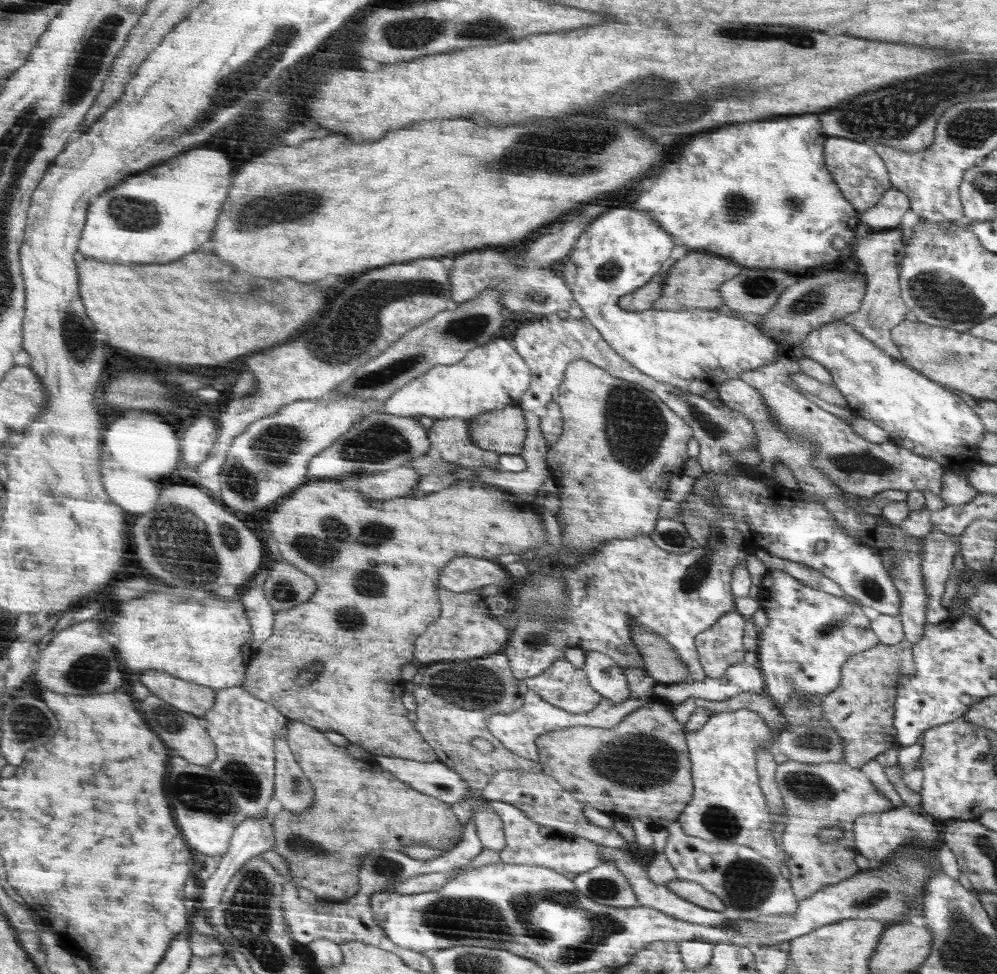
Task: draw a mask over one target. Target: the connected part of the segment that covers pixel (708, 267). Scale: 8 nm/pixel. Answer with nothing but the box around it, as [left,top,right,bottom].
[653,250,744,311]

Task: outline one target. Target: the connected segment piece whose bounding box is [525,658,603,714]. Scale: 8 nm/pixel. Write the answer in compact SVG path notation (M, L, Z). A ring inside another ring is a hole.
M558 658L552 668L526 679L525 683L530 691L538 693L550 704L574 714L592 711L603 698L590 686L583 669L575 667L566 658Z

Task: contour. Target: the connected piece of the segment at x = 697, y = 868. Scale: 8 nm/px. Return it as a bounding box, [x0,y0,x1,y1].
[664,820,798,919]

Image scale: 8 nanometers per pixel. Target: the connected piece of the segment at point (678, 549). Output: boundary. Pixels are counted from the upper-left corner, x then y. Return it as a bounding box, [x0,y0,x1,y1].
[648,518,697,556]

